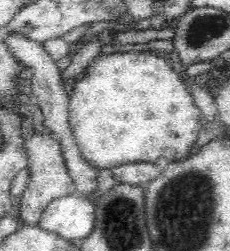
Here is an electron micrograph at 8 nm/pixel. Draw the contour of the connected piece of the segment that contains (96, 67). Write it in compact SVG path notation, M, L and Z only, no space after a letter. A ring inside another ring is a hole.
M113 52L113 54L101 54L93 56L90 63L84 68L81 76L76 79L73 91L69 95L68 125L70 126L74 143L79 147L80 155L93 167L107 169L126 162L152 162L164 157L168 162L177 161L190 154L191 148L197 142L198 132L203 122L199 109L195 106L195 100L191 91L187 88L187 82L173 70L170 61L165 55L157 52Z

